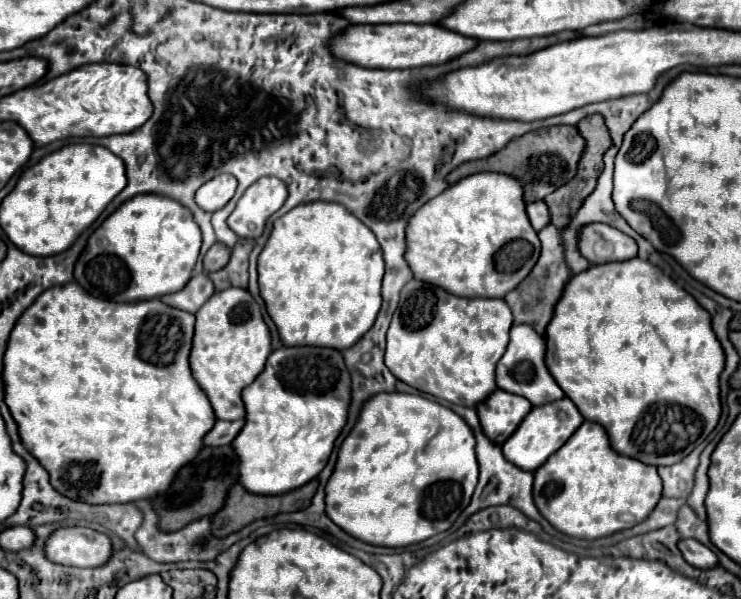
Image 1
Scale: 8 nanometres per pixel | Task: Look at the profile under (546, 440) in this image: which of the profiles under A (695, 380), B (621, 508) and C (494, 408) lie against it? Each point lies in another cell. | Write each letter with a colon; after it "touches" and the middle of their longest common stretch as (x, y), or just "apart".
A: touches (575, 406)
B: touches (559, 447)
C: touches (517, 427)

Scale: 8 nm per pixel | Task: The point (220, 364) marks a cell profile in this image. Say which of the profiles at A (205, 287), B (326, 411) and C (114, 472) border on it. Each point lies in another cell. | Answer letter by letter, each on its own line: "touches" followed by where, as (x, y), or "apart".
A: touches (205, 301)
B: touches (251, 383)
C: touches (192, 374)

